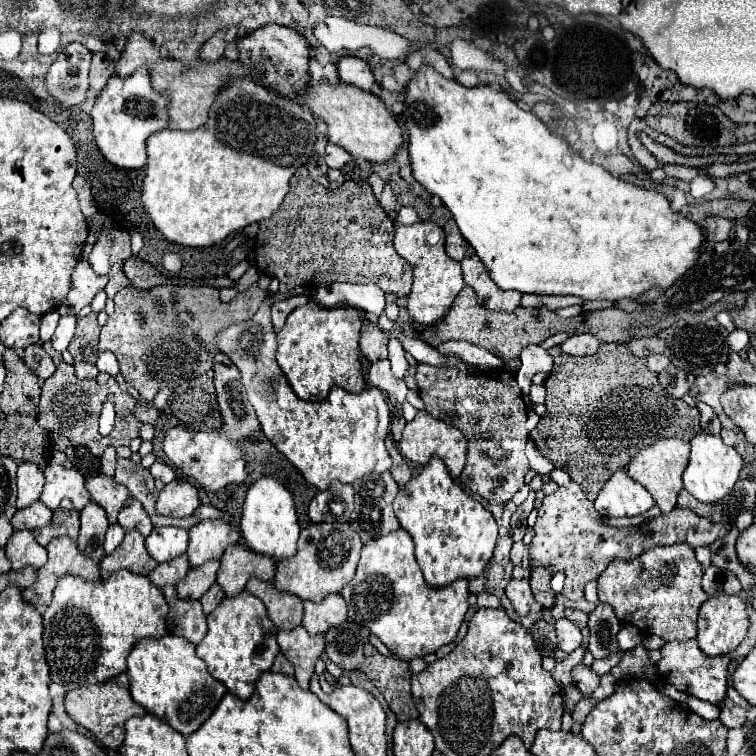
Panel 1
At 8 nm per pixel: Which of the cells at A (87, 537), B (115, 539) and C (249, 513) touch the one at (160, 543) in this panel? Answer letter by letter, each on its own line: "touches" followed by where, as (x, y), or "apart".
A: apart
B: apart
C: apart

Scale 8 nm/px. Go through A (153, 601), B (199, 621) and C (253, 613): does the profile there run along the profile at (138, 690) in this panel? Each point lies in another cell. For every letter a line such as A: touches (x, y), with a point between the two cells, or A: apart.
A: touches (136, 642)
B: touches (181, 636)
C: touches (208, 669)

